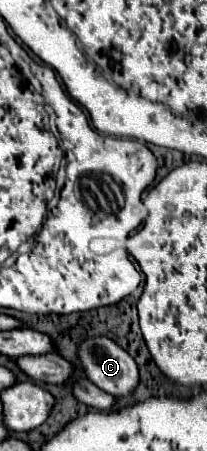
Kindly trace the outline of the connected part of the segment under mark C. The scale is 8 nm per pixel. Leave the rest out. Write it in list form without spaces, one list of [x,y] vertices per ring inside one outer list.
[[[108,337],[86,339],[78,349],[88,379],[114,397],[136,391],[140,373],[136,361]]]

